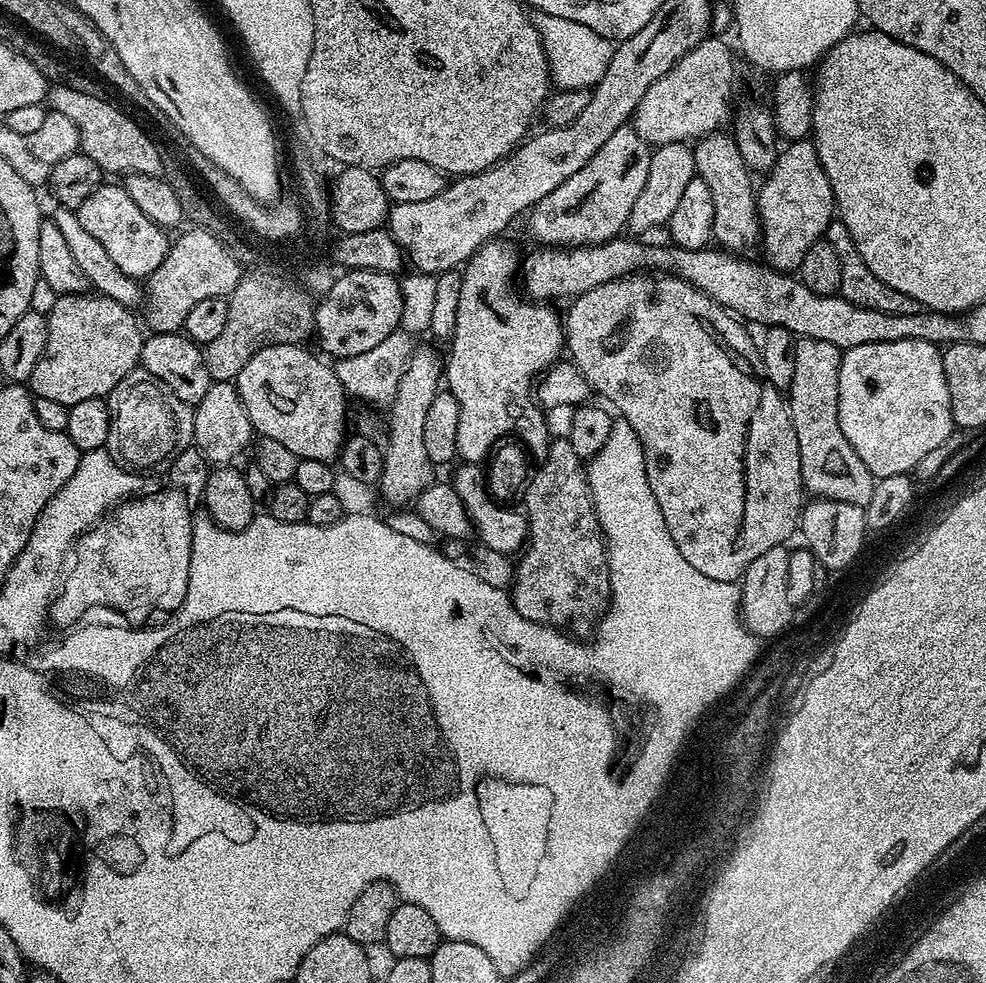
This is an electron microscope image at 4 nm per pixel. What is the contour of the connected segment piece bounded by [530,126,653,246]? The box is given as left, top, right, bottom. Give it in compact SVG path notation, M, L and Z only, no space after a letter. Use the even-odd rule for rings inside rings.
M631 126L610 134L602 142L602 150L578 174L566 178L558 190L550 190L532 207L532 232L540 239L537 241L544 246L583 246L615 240L625 231L634 202L646 186L652 153L650 145Z

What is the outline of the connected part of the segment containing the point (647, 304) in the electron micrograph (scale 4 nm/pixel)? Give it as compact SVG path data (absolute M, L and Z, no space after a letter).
M667 274L623 276L621 280L594 286L594 290L583 292L569 304L572 305L569 306L568 313L565 311L562 316L567 355L576 365L576 369L586 378L593 393L601 392L609 400L607 403L617 413L620 411L619 415L622 419L630 426L634 426L634 434L638 434L638 442L642 442L646 478L650 482L650 490L654 490L658 510L662 510L662 518L666 518L666 530L670 530L670 538L674 538L674 546L678 546L682 558L686 558L686 562L690 562L690 566L694 566L698 574L706 574L706 578L714 578L718 582L739 581L750 566L750 562L758 558L758 554L766 554L766 550L781 547L785 543L784 539L791 532L797 531L800 513L806 503L802 482L802 462L798 458L798 434L794 434L788 405L781 389L775 388L764 377L764 363L760 357L757 341L755 339L752 341L751 334L744 329L747 327L728 309L717 304L694 285Z

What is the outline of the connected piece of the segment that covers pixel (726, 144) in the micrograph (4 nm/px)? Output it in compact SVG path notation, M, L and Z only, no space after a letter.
M721 130L712 132L708 136L702 136L695 141L692 148L694 162L696 163L697 177L710 186L710 198L714 198L714 222L712 223L712 240L715 241L721 249L727 250L733 254L747 253L747 248L752 248L761 243L760 218L756 215L756 193L757 189L752 188L753 173L749 171L746 162L742 160L738 146L733 137L727 131Z

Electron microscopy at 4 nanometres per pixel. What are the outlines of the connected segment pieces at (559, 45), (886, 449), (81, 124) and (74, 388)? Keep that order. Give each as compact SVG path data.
M539 13L534 23L548 59L551 83L560 90L595 88L602 74L606 74L606 66L610 66L613 41L594 34L590 26L582 26L578 22L570 22L570 18L558 18L554 14Z
M903 340L902 342L870 342L866 346L854 346L843 349L840 357L840 369L838 370L838 422L842 426L842 434L846 434L846 442L854 446L854 454L866 462L866 470L870 470L872 475L883 478L888 475L902 475L911 473L922 462L925 454L930 454L946 438L954 434L952 423L952 403L950 402L950 390L946 386L946 374L942 370L942 352L937 345L921 340Z
M53 83L46 97L47 107L60 114L66 114L74 122L80 135L79 151L98 162L101 173L120 172L121 177L134 174L150 174L159 176L165 170L164 160L156 149L156 144L123 112L115 108L108 100L95 96L92 92L84 92L83 87L70 84Z
M99 294L57 295L54 310L50 310L47 315L46 350L42 358L38 358L38 366L34 366L30 381L33 397L50 398L53 402L62 402L69 406L86 402L86 398L107 397L114 390L114 386L118 386L118 382L122 382L122 378L133 372L140 362L145 333L140 332L142 324L134 312L131 307Z

